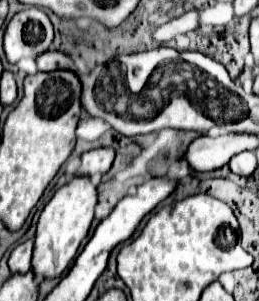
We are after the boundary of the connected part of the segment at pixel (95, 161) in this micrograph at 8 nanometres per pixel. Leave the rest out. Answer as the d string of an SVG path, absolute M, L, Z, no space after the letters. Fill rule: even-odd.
M99 147L93 151L83 153L81 157L81 167L77 175L95 175L95 173L107 173L111 163L115 159L115 149L113 147Z

